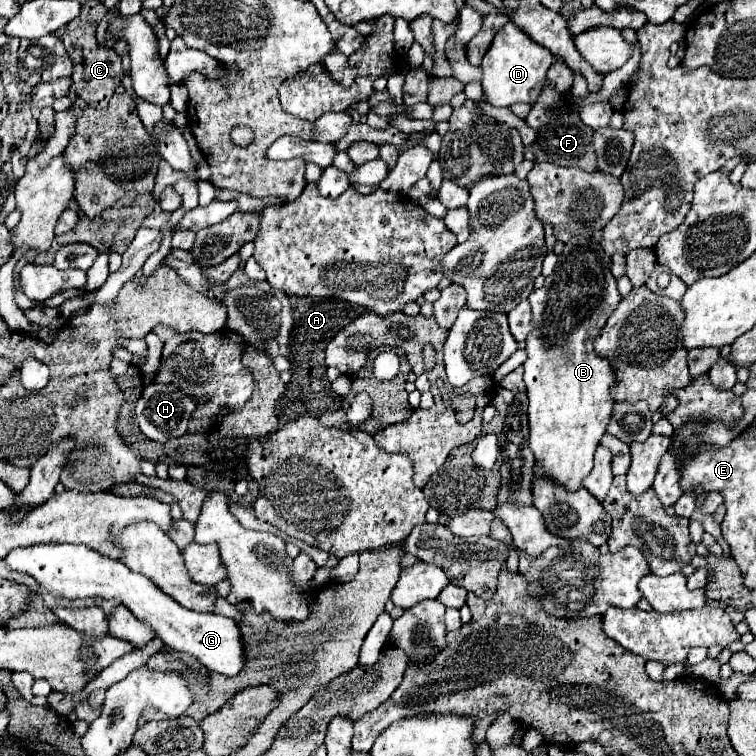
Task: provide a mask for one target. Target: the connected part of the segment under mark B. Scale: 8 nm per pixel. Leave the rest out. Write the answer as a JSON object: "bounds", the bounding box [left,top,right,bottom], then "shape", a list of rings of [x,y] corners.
{"bounds":[525,238,621,490],"shape":[[[571,238],[565,242],[563,254],[557,258],[555,270],[545,278],[545,286],[529,294],[529,304],[533,308],[533,326],[535,330],[527,336],[527,362],[525,366],[525,384],[529,398],[529,430],[531,430],[531,450],[537,462],[543,462],[543,474],[563,484],[569,490],[577,490],[583,478],[593,468],[593,454],[599,446],[601,436],[605,434],[607,422],[613,412],[611,388],[615,386],[615,374],[605,356],[599,356],[593,348],[593,340],[599,336],[607,318],[621,302],[617,290],[617,280],[611,274],[611,256],[599,246],[599,242],[589,238]]]}

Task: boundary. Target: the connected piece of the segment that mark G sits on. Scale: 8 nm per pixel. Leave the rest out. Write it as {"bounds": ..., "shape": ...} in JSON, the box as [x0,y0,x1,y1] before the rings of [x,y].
{"bounds":[5,544,245,676],"shape":[[[35,544],[27,548],[15,548],[5,560],[9,568],[31,574],[37,584],[55,596],[75,598],[115,598],[125,604],[141,622],[153,626],[157,636],[173,650],[187,652],[205,664],[211,672],[223,676],[235,676],[245,666],[245,650],[239,626],[219,614],[201,614],[179,606],[169,594],[163,594],[149,578],[135,574],[123,562],[115,562],[83,544]]]}

